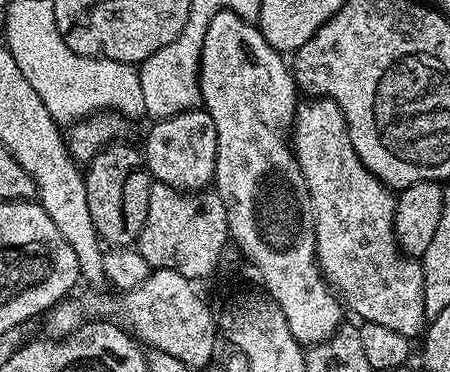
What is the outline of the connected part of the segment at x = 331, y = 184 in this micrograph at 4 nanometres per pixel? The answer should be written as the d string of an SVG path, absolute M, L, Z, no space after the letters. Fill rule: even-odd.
M310 96L299 101L298 112L294 116L292 145L294 159L298 161L306 181L306 191L310 194L318 267L327 283L348 307L349 313L351 310L359 314L362 322L384 324L384 328L392 328L392 332L400 332L400 336L417 339L417 334L419 337L428 325L424 308L424 272L419 259L410 258L398 249L394 235L395 191L385 186L375 174L368 172L368 168L364 168L356 148L352 148L344 112L340 112L330 98Z

